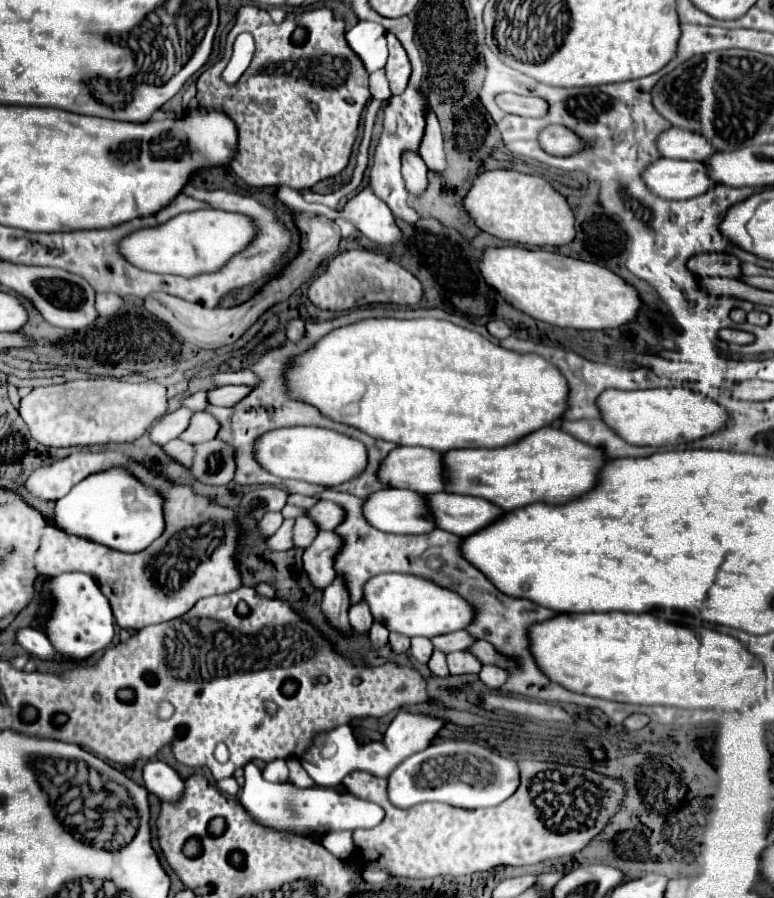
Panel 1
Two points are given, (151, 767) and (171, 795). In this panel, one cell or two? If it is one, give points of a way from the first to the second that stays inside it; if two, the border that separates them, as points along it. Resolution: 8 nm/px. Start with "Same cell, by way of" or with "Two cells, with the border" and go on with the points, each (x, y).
Same cell, by way of (153, 781)

